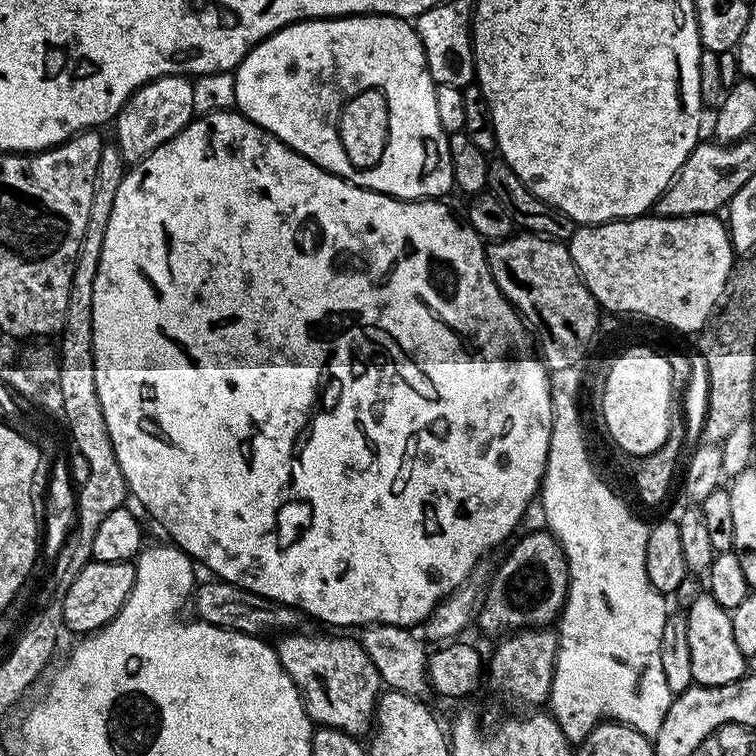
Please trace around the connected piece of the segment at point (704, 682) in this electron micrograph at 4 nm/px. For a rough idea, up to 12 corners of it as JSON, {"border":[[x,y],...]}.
{"border":[[702,594],[687,605],[690,670],[702,688],[735,684],[746,657],[732,613]]}

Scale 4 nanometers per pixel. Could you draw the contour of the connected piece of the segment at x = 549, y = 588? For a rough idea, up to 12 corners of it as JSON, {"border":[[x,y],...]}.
{"border":[[551,532],[522,537],[491,573],[480,624],[504,638],[551,625],[569,577]]}

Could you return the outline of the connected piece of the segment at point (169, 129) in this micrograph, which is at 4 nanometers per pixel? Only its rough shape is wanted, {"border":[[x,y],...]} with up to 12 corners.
{"border":[[187,76],[151,80],[117,114],[129,165],[194,118]]}

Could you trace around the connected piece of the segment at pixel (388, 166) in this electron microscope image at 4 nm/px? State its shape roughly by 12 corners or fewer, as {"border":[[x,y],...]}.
{"border":[[300,20],[236,108],[399,200],[453,191],[415,27]]}

